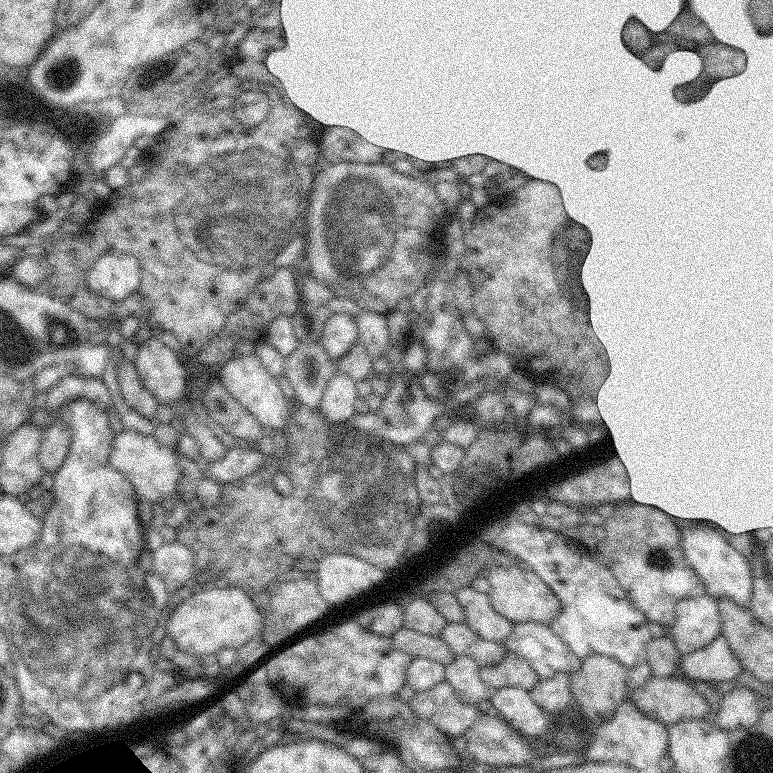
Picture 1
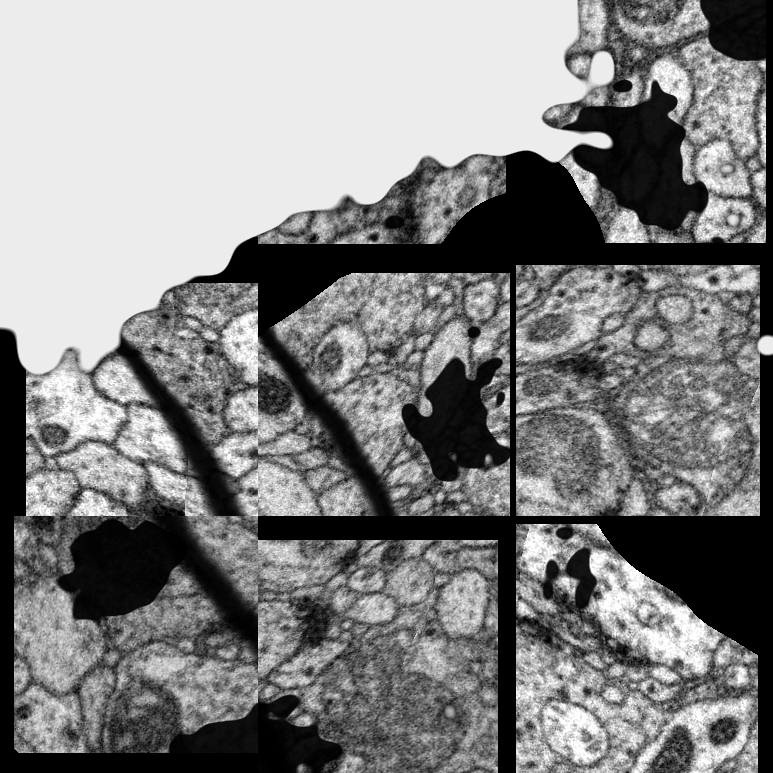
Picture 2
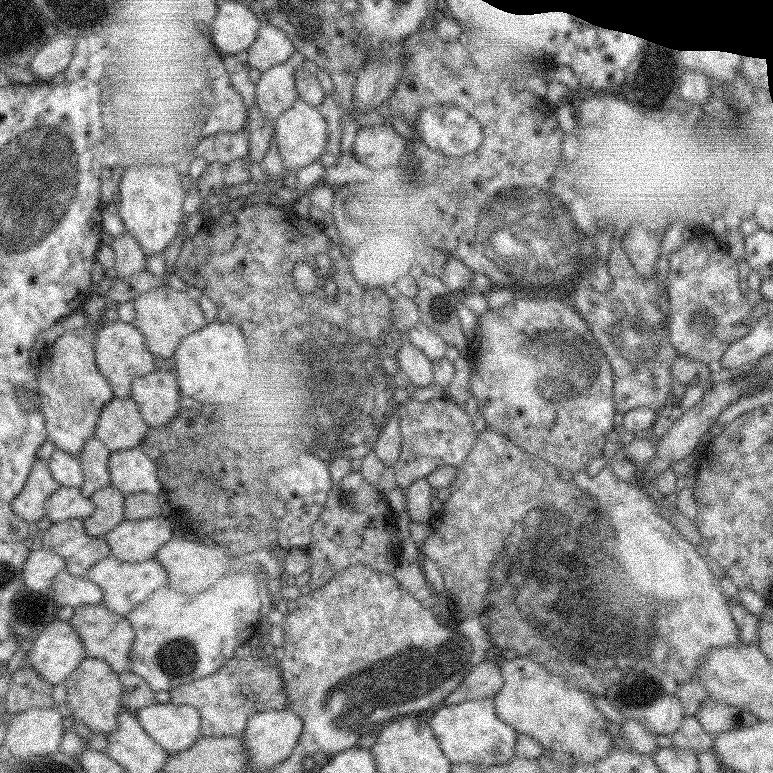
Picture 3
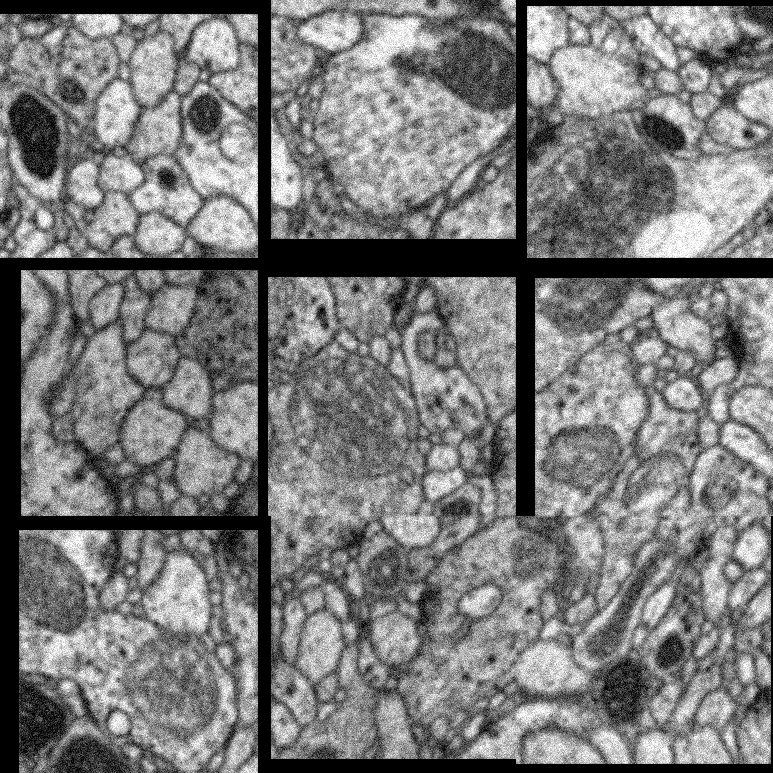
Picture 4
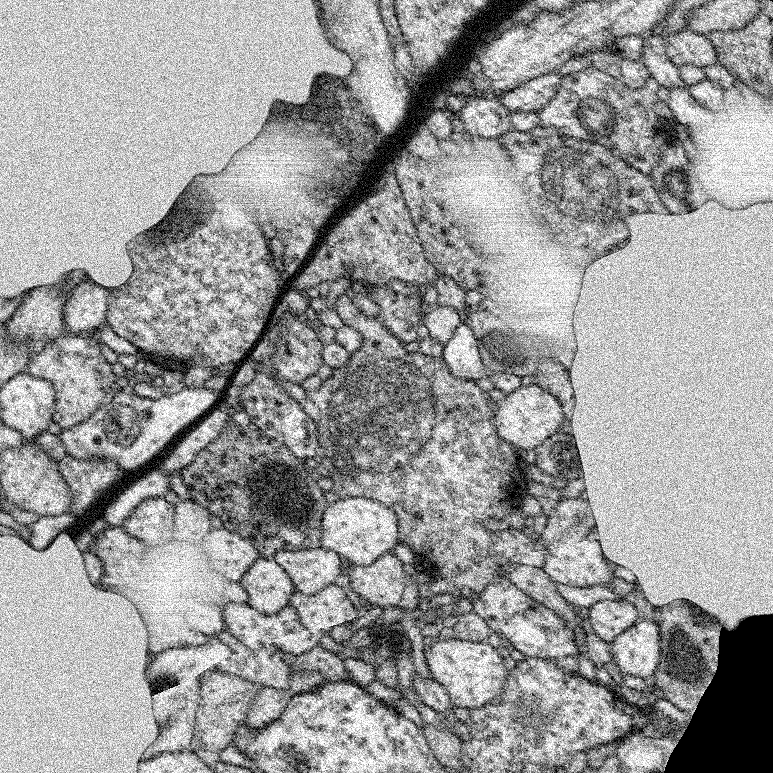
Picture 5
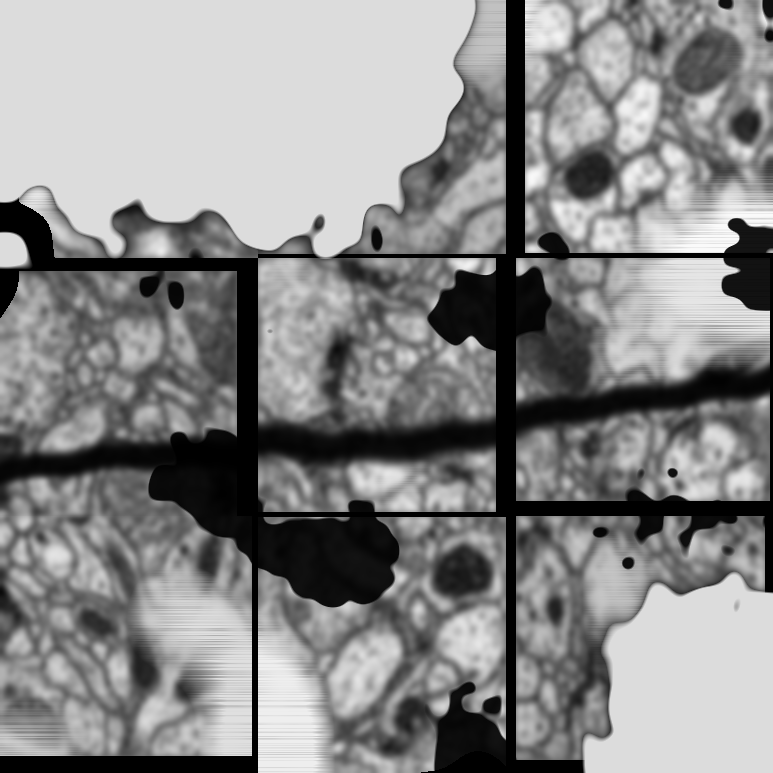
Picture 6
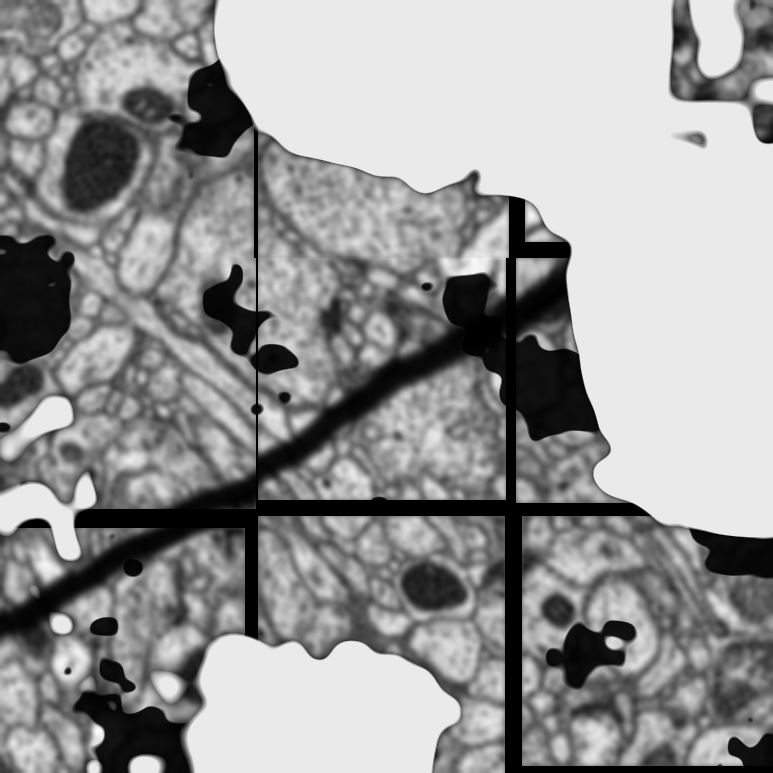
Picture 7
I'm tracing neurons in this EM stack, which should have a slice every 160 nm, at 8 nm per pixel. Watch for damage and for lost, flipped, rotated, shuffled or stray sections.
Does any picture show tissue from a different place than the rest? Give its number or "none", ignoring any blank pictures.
none

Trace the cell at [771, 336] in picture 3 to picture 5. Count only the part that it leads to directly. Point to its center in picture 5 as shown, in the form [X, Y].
[531, 97]

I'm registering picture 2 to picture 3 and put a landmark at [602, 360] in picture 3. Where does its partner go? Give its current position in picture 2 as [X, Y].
[536, 412]

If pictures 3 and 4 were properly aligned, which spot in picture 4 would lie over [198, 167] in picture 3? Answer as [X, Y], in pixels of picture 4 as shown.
[220, 626]

